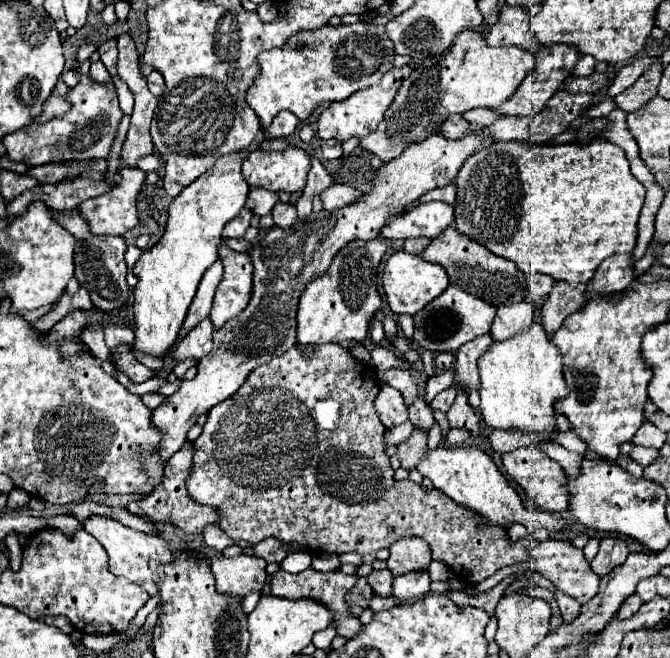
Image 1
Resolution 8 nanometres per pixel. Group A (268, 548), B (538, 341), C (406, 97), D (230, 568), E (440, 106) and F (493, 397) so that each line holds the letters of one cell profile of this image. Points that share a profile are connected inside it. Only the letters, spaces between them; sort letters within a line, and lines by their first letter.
A
B F
C E
D

